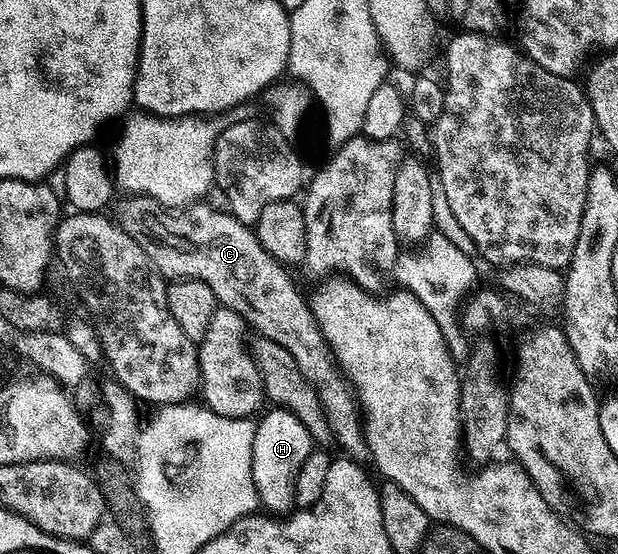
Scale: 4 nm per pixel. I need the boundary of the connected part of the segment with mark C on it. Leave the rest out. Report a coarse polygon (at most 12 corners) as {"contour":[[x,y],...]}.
{"contour":[[132,196],[118,221],[168,280],[290,356],[349,458],[362,407],[309,299],[255,229]]}

